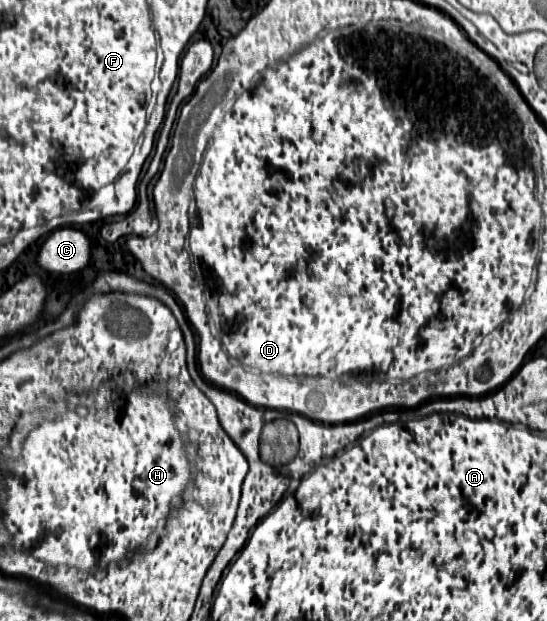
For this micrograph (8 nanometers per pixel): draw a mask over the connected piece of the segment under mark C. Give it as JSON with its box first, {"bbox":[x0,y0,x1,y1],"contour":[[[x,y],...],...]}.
{"bbox":[35,228,89,274],"contour":[[[75,228],[53,230],[35,258],[37,268],[47,274],[71,274],[89,264],[89,240]]]}

